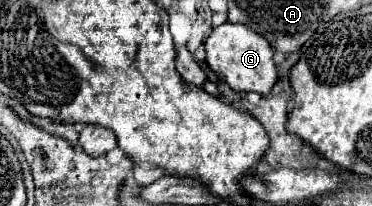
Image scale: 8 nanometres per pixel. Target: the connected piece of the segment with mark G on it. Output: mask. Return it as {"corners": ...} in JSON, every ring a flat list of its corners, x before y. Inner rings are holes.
{"corners":[[224,23,220,27,214,27,204,47,206,47,208,67,234,91,242,91,242,93,256,91,266,97,278,81,278,69,274,63,274,47,262,35,258,35,246,25]]}

